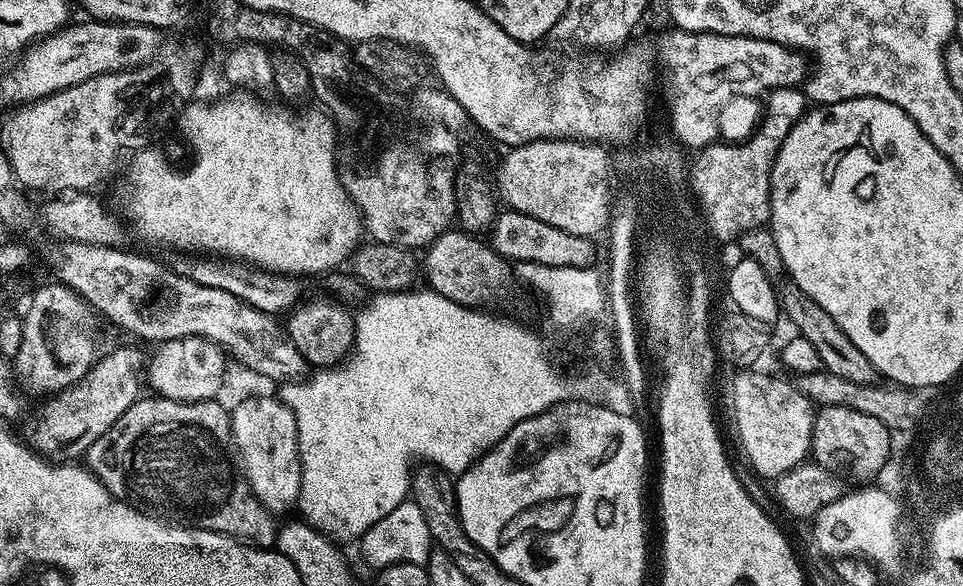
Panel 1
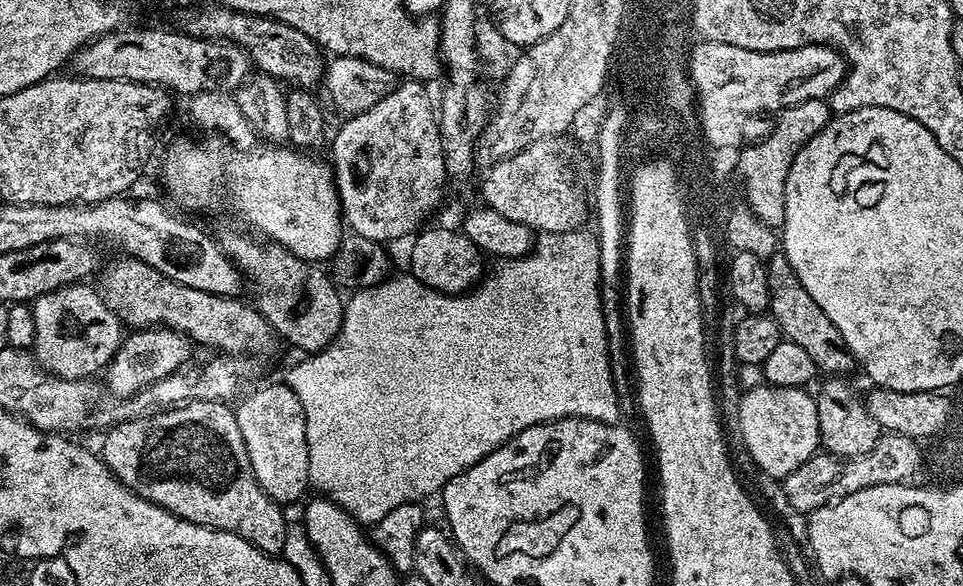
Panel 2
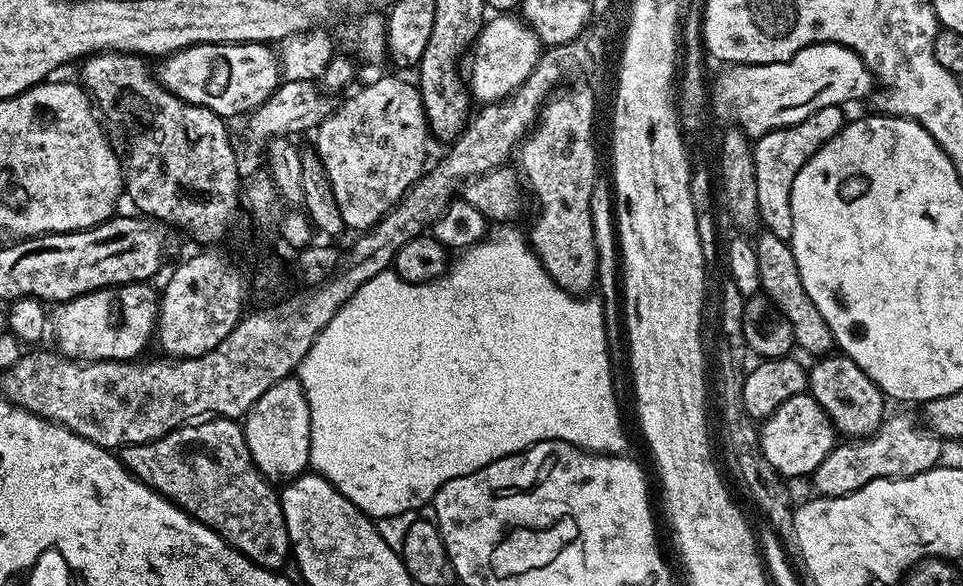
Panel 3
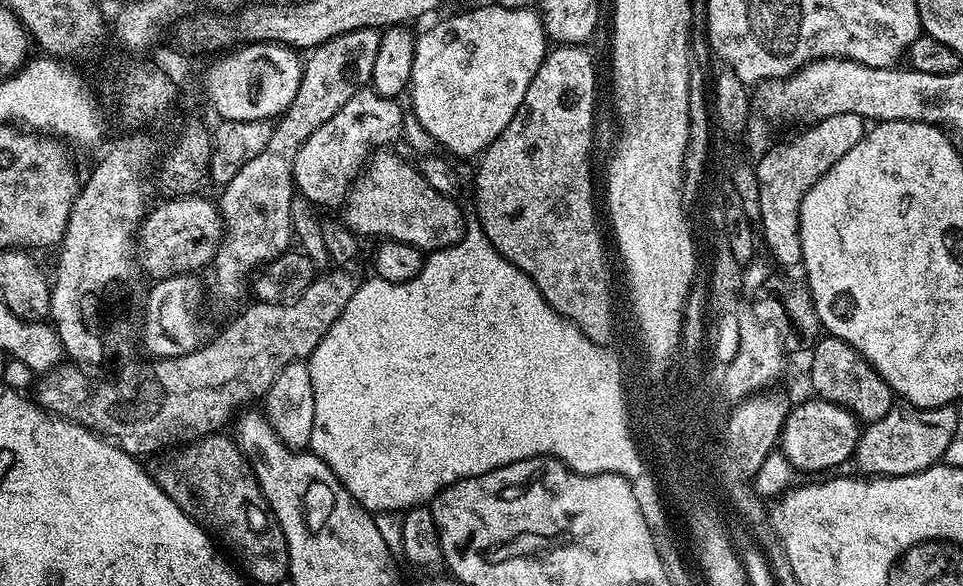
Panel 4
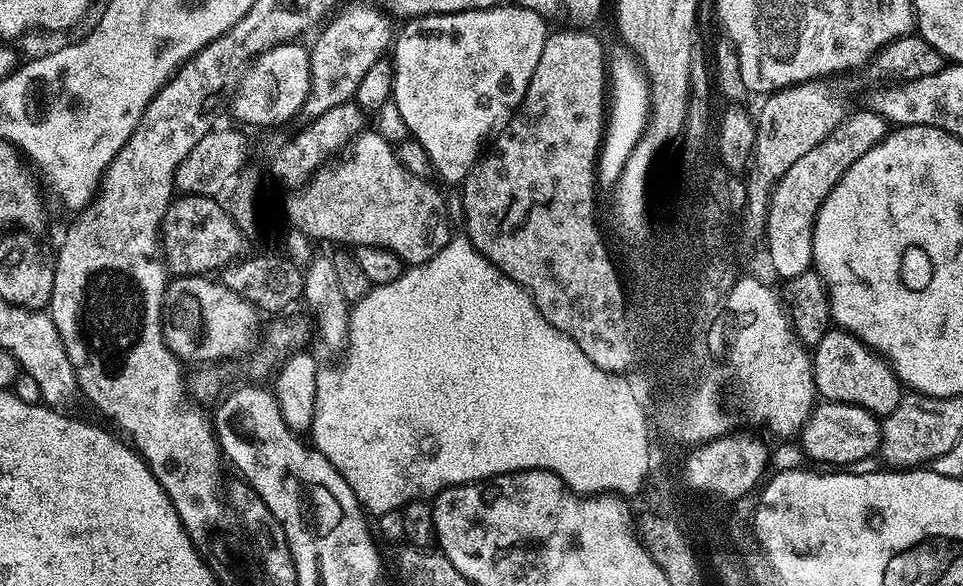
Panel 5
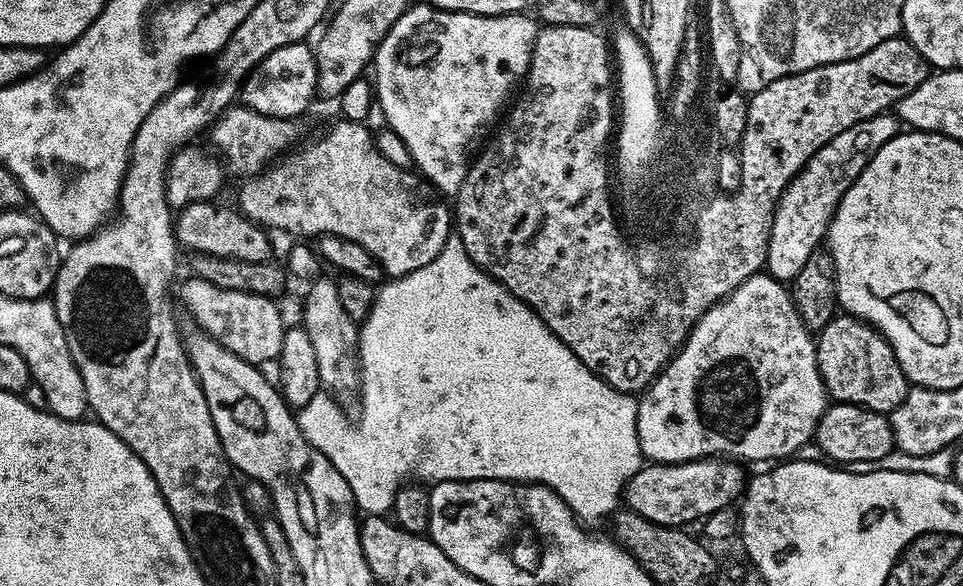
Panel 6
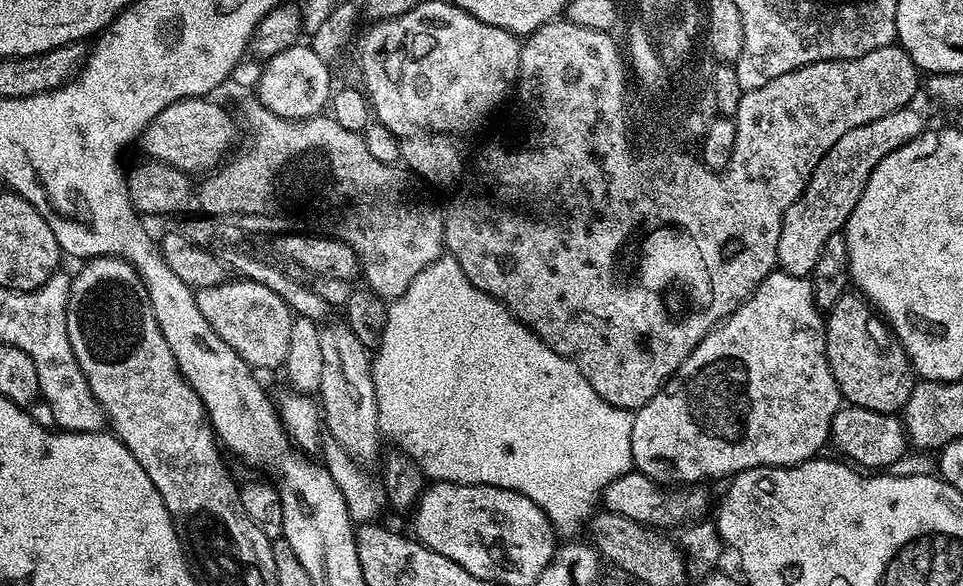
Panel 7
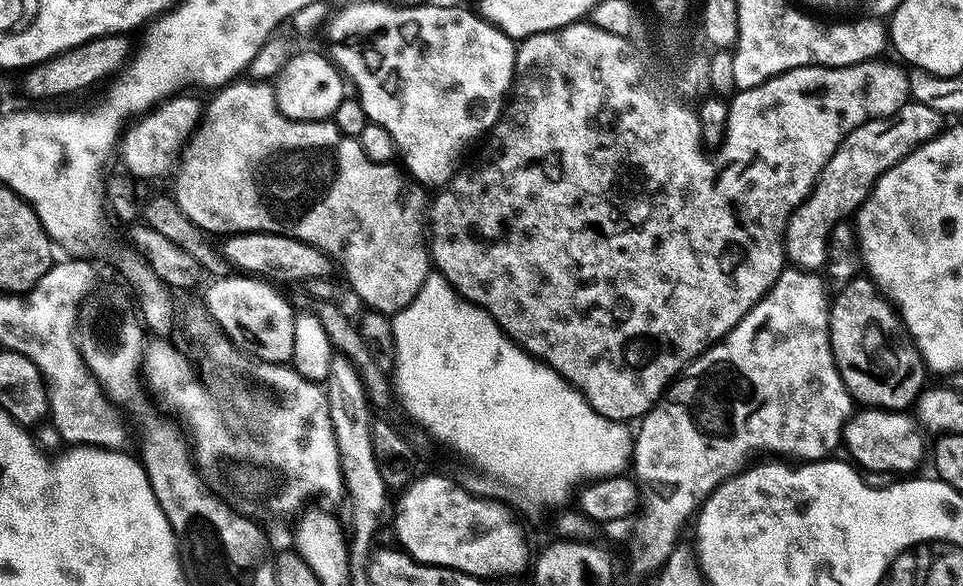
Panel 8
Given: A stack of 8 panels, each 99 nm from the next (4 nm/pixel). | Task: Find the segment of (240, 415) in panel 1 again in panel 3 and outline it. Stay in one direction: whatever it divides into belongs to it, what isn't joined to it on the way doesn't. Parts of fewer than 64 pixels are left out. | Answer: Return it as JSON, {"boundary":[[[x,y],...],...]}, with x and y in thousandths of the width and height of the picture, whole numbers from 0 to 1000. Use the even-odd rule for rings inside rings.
{"boundary":[[[306,640],[285,652],[285,659],[280,659],[280,666],[276,666],[252,712],[251,729],[262,787],[275,816],[282,823],[298,823],[317,811],[321,797],[322,693]]]}

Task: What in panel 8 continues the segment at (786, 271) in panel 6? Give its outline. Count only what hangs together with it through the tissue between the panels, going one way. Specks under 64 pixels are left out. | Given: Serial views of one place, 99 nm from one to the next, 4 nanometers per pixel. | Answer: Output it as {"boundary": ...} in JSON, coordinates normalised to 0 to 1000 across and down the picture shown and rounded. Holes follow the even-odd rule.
{"boundary":[[[944,174],[926,198],[891,215],[891,222],[872,244],[842,333],[818,375],[818,394],[814,401],[817,442],[826,456],[836,461],[855,459],[861,449],[861,410],[868,382],[880,377],[892,357],[917,294],[975,232],[981,217],[980,208],[981,200],[974,188]]]}

